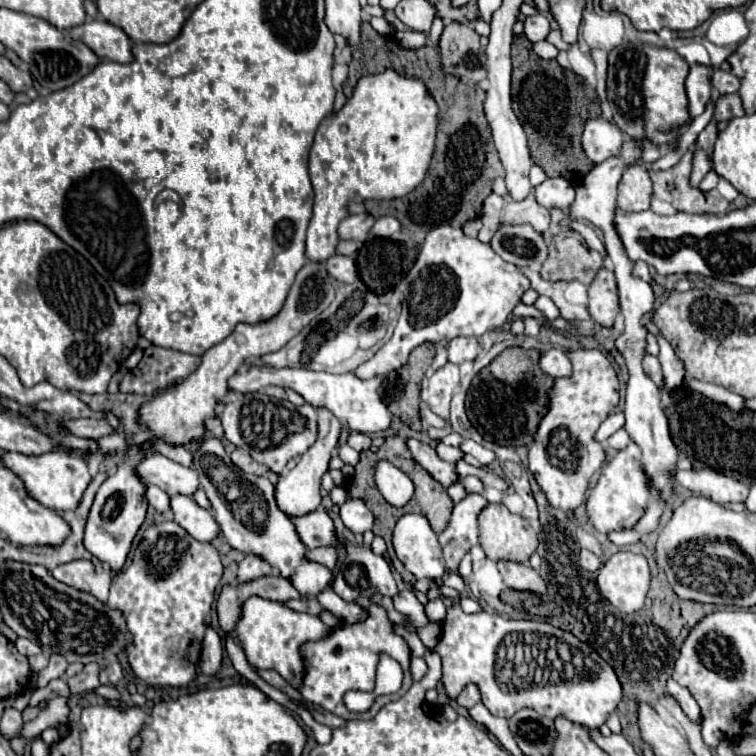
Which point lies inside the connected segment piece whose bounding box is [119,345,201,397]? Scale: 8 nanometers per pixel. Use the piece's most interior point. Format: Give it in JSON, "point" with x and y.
{"point":[159,367]}

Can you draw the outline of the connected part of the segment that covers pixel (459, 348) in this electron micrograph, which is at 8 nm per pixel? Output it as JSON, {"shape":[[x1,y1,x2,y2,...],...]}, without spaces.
{"shape":[[455,337,449,341,447,345,447,353,449,353,449,361,459,365,463,361,473,361,481,351,481,345,477,341,477,337]]}

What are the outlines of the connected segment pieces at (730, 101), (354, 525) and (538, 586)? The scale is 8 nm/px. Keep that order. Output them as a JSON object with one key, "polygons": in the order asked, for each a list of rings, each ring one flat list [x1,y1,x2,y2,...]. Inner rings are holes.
{"polygons":[[[737,93,733,95,721,95,717,99,717,105,715,105,715,119,717,121,729,121,733,117,741,117,745,115,743,107,741,107,741,97]],[[347,499,341,505,341,521,345,523,345,527,349,531,353,531,355,535,363,535,367,529,373,527,373,513,369,511,369,507,365,505,363,499]],[[497,561,497,569,499,569,501,577,503,577,503,583,509,589,545,593,543,579,529,565,525,565,525,563,513,563,513,561]]]}

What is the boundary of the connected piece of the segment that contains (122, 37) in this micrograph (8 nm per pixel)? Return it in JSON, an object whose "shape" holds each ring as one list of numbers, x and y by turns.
{"shape":[[93,19,69,31,75,39,83,41,99,59,109,59,117,63,129,63,131,57,131,39,123,33,123,29,103,21]]}

